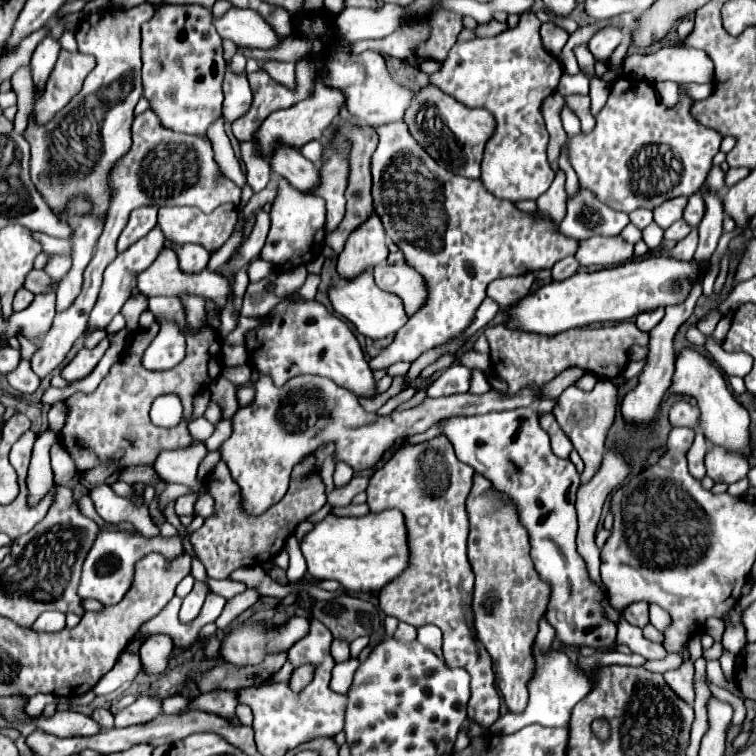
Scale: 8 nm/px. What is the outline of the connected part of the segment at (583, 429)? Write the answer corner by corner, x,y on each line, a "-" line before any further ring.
600,380
594,386
594,390
590,390
590,392
584,392
580,388
576,388
576,386
566,388
560,394
558,404
552,410
558,424
560,424
560,428
564,430
564,434
574,444
574,450
584,460
584,472
580,474
580,484
590,482
590,478
596,474
596,470
602,464
602,458
604,458
604,452
606,452
606,436
608,436
610,426
614,424
616,406
618,406
618,390
616,390
616,386
610,384
608,380

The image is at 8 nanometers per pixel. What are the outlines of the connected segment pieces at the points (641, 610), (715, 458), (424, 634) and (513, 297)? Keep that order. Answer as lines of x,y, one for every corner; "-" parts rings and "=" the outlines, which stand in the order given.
632,602
630,606
626,606
622,610
622,616
626,618
626,622
644,628
648,624
648,604
646,602
=
712,446
704,458
704,464
706,464
706,474
714,482
724,482
724,484
742,480
750,470
748,460
744,456
740,456
738,452
730,452
722,446
=
422,626
418,628
418,642
424,644
430,652
442,658
442,632
436,626
=
524,274
518,278
500,278
488,286
488,296
496,302
516,302
522,300
534,284
534,274

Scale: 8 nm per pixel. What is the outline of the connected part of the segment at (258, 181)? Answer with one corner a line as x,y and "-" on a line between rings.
254,140
242,144
242,158
246,162
246,178
248,178
250,188
254,192
264,190
266,184
268,184
268,180
270,180
272,168
270,168
270,162
268,160
264,160
262,156
256,154

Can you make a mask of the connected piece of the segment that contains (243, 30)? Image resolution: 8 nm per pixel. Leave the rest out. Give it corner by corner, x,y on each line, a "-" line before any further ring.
230,8
224,18
216,22
216,30
222,38
232,40
238,48
272,50
282,42
278,32
254,10

